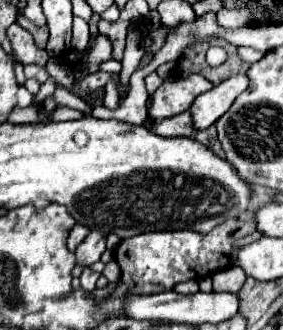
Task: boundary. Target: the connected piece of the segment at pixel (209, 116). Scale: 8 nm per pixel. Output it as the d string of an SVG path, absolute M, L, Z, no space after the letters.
M235 75L215 85L211 91L201 93L189 109L193 115L193 127L207 129L209 125L213 125L231 107L233 99L247 89L247 85L249 85L247 75Z

